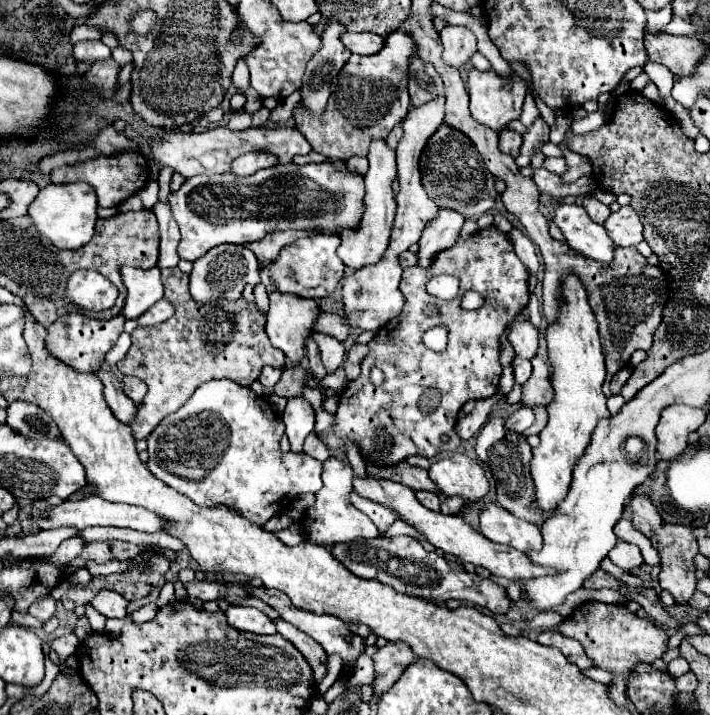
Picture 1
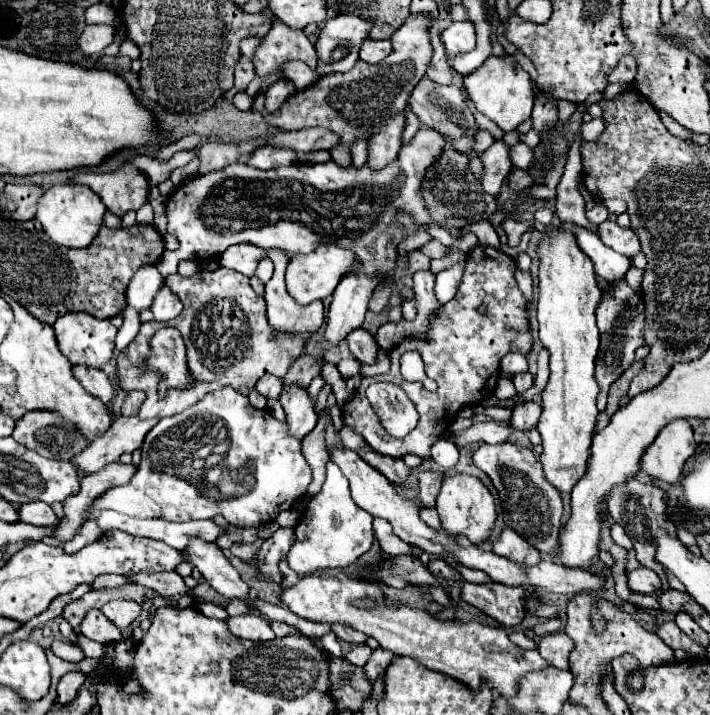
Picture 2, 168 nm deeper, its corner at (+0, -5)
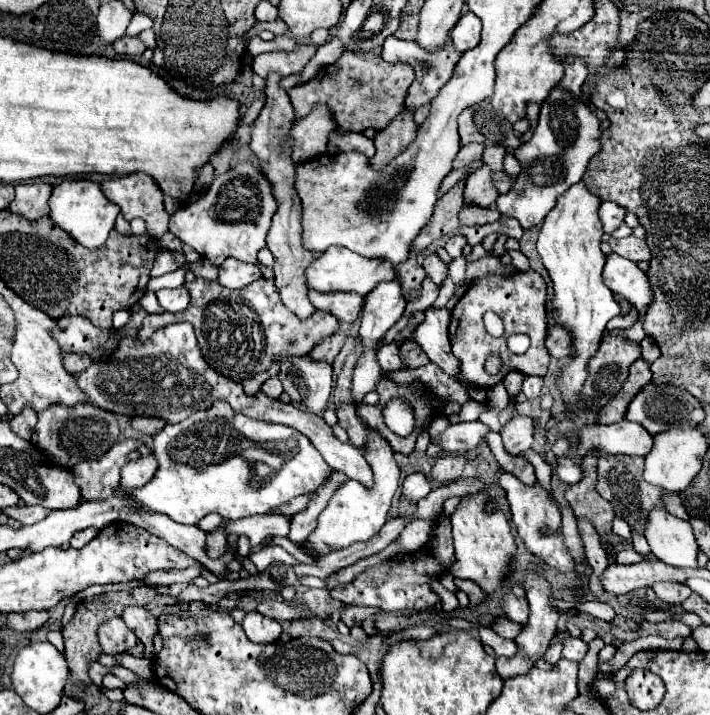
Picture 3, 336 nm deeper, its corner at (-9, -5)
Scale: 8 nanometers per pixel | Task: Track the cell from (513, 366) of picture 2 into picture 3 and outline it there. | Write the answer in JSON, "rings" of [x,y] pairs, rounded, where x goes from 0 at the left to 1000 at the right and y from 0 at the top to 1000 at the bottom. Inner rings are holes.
{"rings":[[[720,517],[720,520],[711,526],[708,537],[711,537],[711,543],[714,543],[714,548],[717,548],[720,557],[723,557],[725,551],[734,548],[734,537],[737,537],[737,531],[739,531],[739,523],[731,520],[731,517]]]}

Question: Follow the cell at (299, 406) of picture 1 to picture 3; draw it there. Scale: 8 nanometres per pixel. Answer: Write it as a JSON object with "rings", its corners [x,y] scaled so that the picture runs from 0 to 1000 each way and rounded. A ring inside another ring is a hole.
{"rings":[[[399,501],[393,531],[410,559],[427,565],[438,579],[452,579],[458,573],[469,543],[466,512],[455,512],[455,506],[438,506],[435,501]]]}

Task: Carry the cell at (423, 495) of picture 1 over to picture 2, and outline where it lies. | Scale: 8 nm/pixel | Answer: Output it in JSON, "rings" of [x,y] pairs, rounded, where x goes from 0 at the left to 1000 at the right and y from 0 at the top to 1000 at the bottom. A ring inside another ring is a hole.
{"rings":[[[603,657],[603,660],[592,660],[589,663],[589,680],[592,680],[592,699],[600,710],[611,710],[614,705],[614,694],[617,694],[617,685],[623,680],[623,666],[620,660],[611,660],[611,657]]]}

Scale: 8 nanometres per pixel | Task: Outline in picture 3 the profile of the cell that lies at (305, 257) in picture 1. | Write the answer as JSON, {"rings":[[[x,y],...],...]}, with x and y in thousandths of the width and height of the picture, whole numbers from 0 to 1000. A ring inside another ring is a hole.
{"rings":[[[466,344],[461,352],[449,355],[430,375],[432,403],[444,406],[444,408],[497,408],[497,411],[514,414],[531,400],[531,394],[551,392],[554,386],[556,386],[556,380],[551,378],[551,372],[545,372],[545,366],[528,366],[528,364],[511,361],[480,344]]]}

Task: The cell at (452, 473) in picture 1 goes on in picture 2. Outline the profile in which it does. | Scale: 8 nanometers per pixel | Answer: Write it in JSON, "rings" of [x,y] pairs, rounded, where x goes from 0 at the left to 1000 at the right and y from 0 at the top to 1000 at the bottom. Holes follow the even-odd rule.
{"rings":[[[659,663],[625,666],[623,685],[614,697],[614,713],[623,730],[623,741],[628,741],[628,747],[639,747],[639,752],[656,750],[670,764],[676,764],[690,752],[690,744],[699,733],[699,708],[693,691],[673,669]]]}

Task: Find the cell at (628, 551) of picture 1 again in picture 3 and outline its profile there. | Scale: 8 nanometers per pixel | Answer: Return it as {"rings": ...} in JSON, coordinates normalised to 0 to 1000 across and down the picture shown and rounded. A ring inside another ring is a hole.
{"rings":[[[923,814],[917,822],[928,839],[942,845],[959,845],[973,831],[968,817],[954,817],[954,814]]]}

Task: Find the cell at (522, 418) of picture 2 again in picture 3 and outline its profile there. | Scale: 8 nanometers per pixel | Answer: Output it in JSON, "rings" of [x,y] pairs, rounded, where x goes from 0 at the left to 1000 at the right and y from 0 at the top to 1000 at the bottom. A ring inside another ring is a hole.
{"rings":[[[737,579],[720,585],[706,601],[711,629],[717,635],[731,635],[745,629],[751,621],[751,604],[754,604],[754,587],[748,582]]]}

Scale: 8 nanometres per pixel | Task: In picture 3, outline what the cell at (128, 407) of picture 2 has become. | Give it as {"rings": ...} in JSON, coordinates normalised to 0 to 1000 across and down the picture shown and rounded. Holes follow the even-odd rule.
{"rings":[[[190,582],[190,585],[185,587],[185,596],[187,596],[193,604],[210,607],[210,610],[221,607],[232,593],[235,593],[235,590],[232,590],[230,585],[213,585],[213,582]]]}

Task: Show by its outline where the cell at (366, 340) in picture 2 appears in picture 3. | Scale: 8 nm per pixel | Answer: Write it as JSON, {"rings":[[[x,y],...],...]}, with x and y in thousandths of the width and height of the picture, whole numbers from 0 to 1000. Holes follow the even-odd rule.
{"rings":[[[545,481],[539,487],[531,490],[531,506],[537,512],[537,517],[562,517],[568,515],[565,501],[562,501],[562,484],[559,481]]]}

